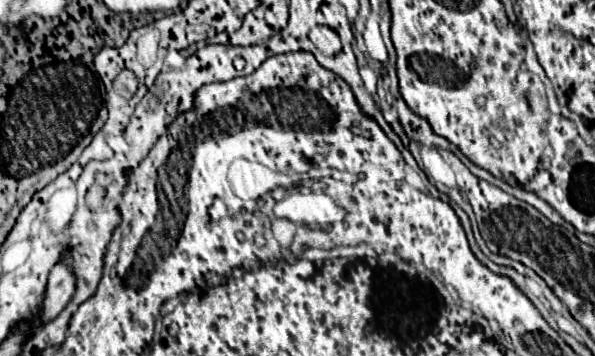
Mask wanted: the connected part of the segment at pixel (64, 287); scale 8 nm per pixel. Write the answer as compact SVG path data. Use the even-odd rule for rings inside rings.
M62 257L62 261L54 265L54 269L50 271L50 277L48 277L48 291L46 291L46 299L44 299L42 319L46 319L46 321L54 319L68 305L74 291L76 291L74 269Z

